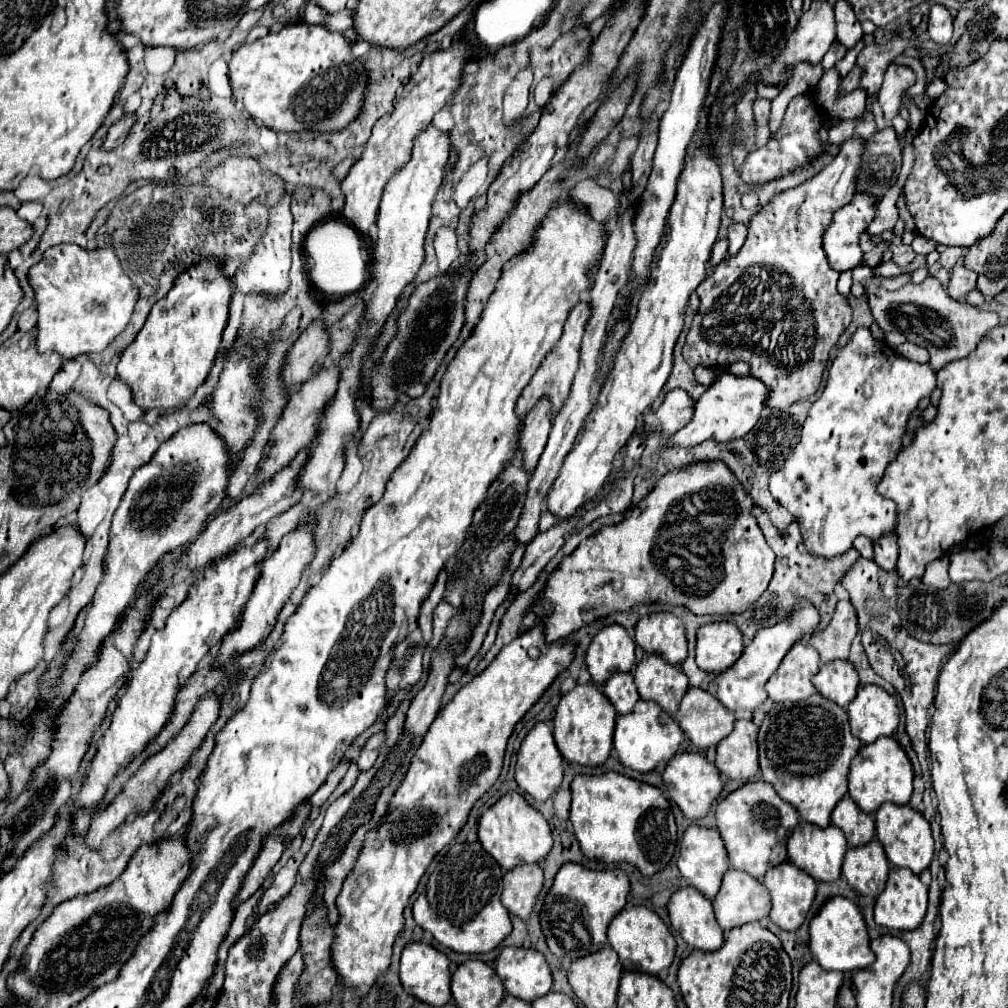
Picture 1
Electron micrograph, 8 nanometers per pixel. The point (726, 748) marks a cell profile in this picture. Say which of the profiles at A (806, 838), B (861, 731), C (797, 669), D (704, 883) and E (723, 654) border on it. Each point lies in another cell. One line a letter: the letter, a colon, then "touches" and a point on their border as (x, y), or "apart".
A: apart
B: apart
C: apart
D: apart
E: apart

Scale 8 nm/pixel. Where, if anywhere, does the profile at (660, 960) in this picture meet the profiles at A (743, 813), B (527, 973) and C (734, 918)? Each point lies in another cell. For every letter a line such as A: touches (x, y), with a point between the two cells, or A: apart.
A: apart
B: apart
C: apart

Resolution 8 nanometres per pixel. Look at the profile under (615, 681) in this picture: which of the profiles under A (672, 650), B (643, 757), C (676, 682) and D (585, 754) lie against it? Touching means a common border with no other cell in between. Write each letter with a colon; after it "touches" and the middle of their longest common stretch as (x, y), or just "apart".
A: apart
B: touches (630, 710)
C: touches (635, 685)
D: touches (608, 699)

